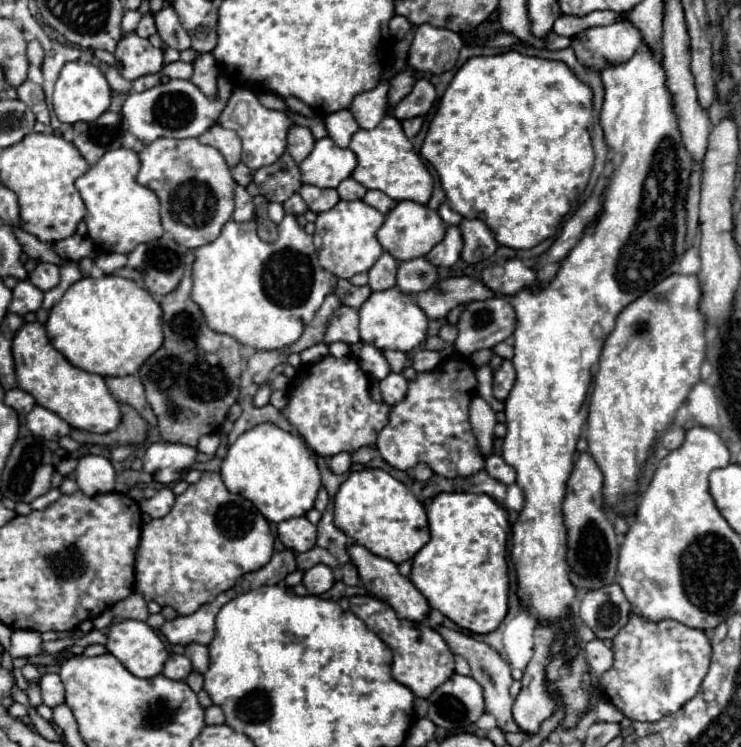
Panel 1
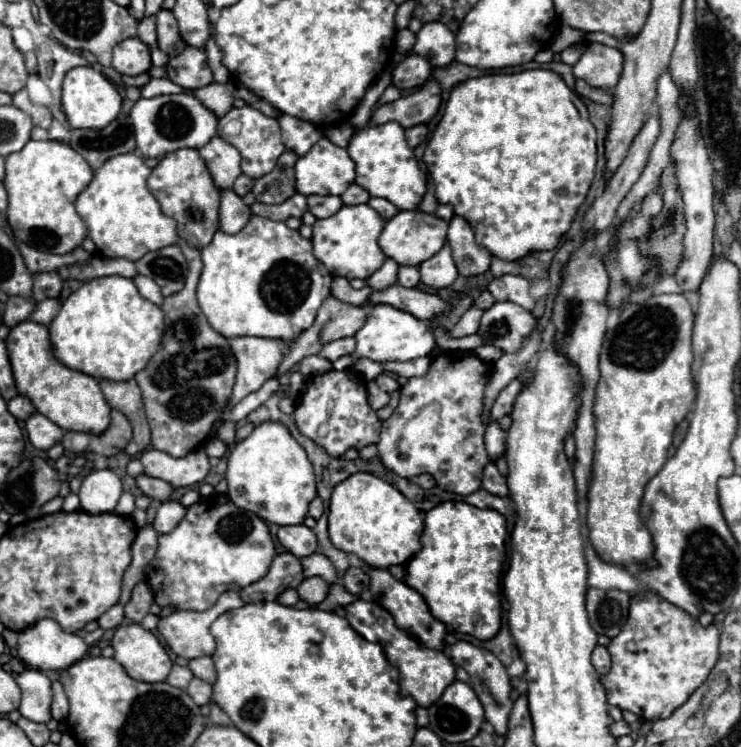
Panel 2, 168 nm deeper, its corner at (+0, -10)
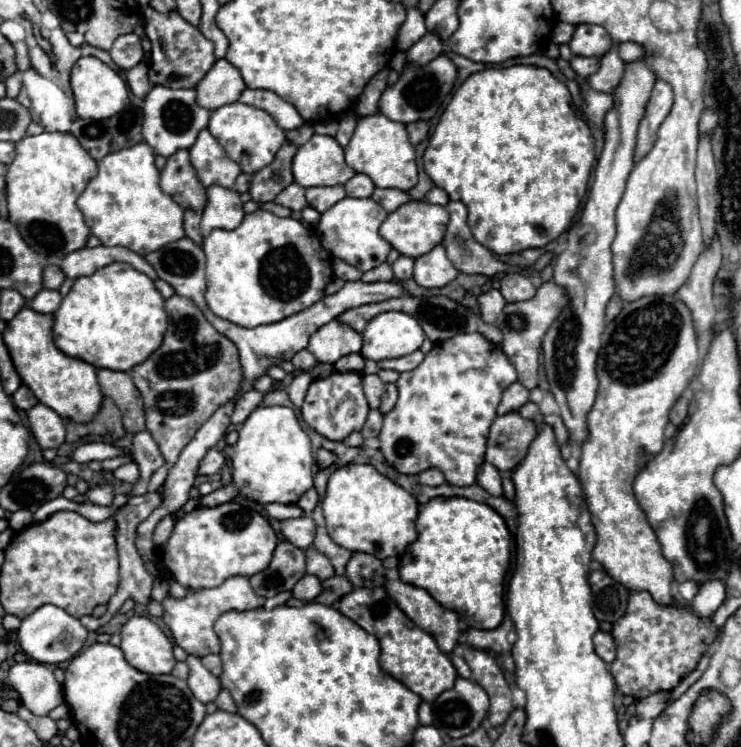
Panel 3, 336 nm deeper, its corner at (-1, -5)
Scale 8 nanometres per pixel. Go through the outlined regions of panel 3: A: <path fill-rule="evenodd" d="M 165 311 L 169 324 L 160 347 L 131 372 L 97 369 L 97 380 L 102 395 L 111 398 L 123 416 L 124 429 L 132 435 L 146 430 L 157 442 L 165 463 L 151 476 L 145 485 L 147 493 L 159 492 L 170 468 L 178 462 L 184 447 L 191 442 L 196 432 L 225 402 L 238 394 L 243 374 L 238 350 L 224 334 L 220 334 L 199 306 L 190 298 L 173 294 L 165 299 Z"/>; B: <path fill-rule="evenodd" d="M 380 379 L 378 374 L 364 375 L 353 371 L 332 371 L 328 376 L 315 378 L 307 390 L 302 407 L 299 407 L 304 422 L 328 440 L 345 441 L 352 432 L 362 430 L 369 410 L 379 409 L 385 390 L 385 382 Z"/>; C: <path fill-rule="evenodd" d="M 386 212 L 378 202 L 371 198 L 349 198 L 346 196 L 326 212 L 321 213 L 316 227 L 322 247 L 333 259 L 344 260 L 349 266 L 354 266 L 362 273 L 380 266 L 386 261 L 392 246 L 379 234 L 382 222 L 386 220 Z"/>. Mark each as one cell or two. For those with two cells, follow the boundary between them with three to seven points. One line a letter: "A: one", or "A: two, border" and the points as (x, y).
A: two, border (130, 372), (130, 377), (142, 400), (146, 429)
B: two, border (363, 374), (362, 389), (365, 400), (371, 408)
C: one

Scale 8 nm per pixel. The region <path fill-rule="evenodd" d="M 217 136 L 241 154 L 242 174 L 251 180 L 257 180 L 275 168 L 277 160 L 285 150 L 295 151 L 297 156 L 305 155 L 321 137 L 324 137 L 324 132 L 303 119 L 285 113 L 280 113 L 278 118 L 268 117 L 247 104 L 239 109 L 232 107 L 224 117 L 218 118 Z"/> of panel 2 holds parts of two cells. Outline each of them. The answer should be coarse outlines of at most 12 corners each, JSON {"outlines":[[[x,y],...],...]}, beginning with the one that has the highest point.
{"outlines":[[[249,104],[218,118],[217,136],[257,180],[286,150],[277,118]],[[292,115],[277,122],[286,150],[305,155],[324,132]]]}

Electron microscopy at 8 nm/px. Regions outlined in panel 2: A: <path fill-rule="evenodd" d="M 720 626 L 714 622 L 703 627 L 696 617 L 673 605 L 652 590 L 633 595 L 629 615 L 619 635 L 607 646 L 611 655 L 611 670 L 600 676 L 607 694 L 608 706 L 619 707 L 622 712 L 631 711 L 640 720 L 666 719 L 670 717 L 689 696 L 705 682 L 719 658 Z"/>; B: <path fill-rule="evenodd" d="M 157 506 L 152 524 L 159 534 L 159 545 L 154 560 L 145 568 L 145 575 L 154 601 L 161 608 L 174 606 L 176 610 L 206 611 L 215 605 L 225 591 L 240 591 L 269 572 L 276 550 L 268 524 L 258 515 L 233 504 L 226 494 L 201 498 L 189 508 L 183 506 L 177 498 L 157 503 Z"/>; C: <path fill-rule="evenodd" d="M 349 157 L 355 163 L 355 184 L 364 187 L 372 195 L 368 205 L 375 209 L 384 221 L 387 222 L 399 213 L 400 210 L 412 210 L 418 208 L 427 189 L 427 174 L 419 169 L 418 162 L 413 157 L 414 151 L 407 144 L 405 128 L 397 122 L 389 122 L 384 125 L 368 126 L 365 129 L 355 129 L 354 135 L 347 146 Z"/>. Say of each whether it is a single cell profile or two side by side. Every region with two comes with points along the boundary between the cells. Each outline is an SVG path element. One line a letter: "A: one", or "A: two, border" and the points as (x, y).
A: one
B: two, border (188, 508), (182, 519), (169, 532), (159, 535)
C: two, border (372, 196), (386, 198), (400, 209)

